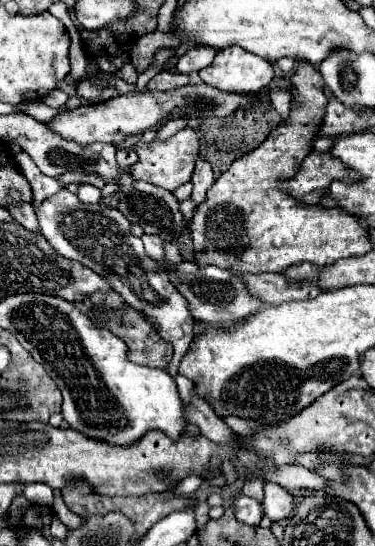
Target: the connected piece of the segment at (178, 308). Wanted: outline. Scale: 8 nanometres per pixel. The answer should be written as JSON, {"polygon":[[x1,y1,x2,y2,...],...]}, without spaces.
{"polygon":[[61,189,59,193,47,197,35,213,43,237,59,255,79,261,81,265,91,267,95,273,103,275,113,291,117,291,131,307,143,311,149,321,157,325,159,335,165,341,173,343,175,353,167,371,175,379,181,399,189,403,187,397,191,397,195,385,189,379,175,375,175,371,179,367,179,361,187,353,189,343,193,341,195,319,189,311,187,299,175,289,175,285,171,285,167,273,159,269,159,263,147,257,143,241,131,233,131,223,125,219,125,215,119,209,105,207,103,203,85,205,75,193,69,193,67,189]]}

